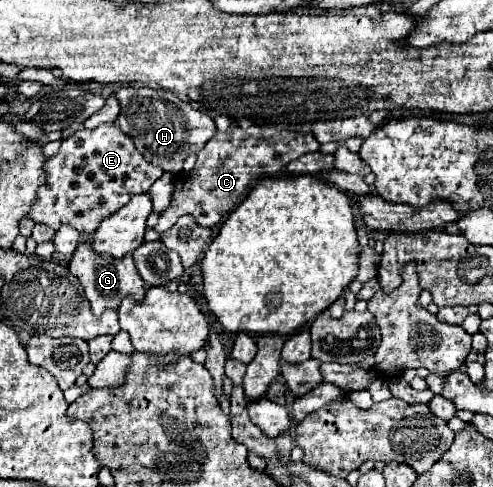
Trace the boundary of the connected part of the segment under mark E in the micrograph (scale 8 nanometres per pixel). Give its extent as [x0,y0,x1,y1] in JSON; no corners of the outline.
[29,123,163,235]

